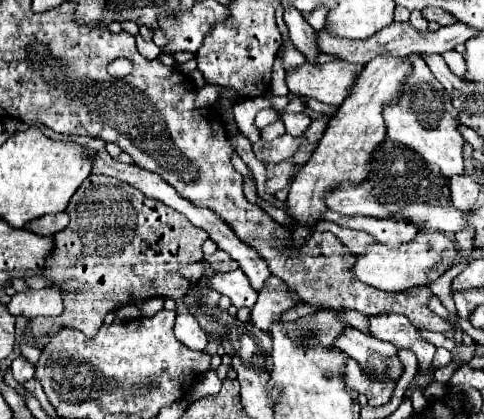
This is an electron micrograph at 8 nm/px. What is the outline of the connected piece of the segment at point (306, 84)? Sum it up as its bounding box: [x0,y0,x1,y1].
[287,60,363,106]

